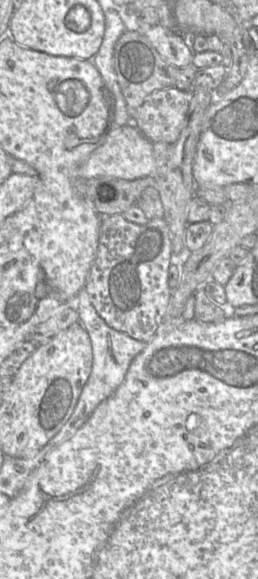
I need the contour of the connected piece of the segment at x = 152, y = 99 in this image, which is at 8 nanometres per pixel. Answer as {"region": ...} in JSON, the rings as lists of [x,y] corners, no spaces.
{"region":[[[176,87],[151,93],[135,112],[133,124],[152,142],[174,143],[185,124],[193,91]]]}

